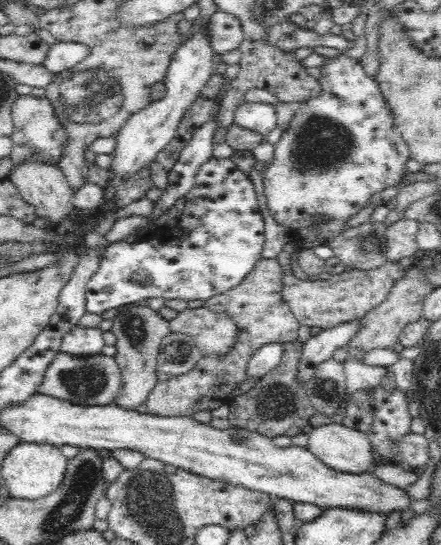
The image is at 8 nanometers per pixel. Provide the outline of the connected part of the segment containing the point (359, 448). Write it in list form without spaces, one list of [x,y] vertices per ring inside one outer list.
[[[332,424],[312,427],[307,437],[308,451],[330,470],[361,475],[374,468],[374,450],[364,432]]]

